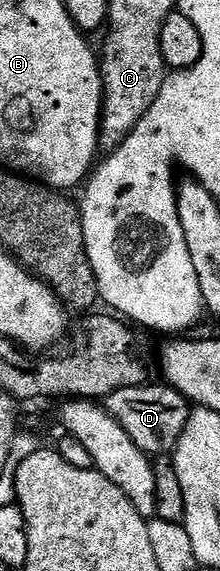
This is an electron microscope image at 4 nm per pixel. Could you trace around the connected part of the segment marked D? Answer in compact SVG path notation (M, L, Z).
M147 382L140 386L128 386L124 390L116 390L105 397L106 413L118 423L136 442L141 452L151 458L157 458L173 453L174 447L180 442L180 434L184 434L184 426L188 422L192 405L185 396L165 382Z

